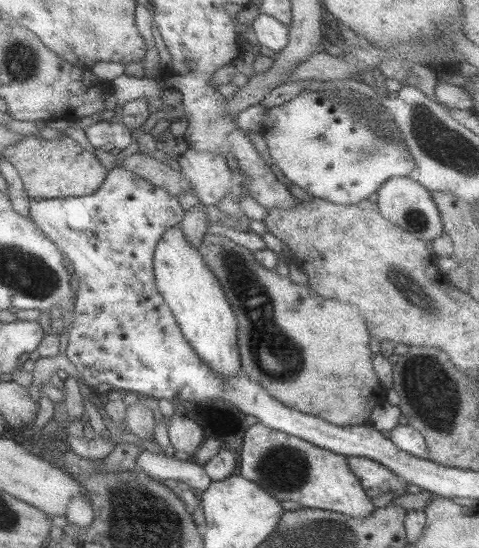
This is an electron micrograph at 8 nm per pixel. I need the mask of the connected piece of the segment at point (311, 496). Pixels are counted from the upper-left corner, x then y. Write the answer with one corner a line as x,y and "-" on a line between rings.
260,422
248,427
243,443
240,475
258,483
281,502
296,501
304,508
335,511
351,518
365,518
376,511
361,481
350,469
347,456
328,451

